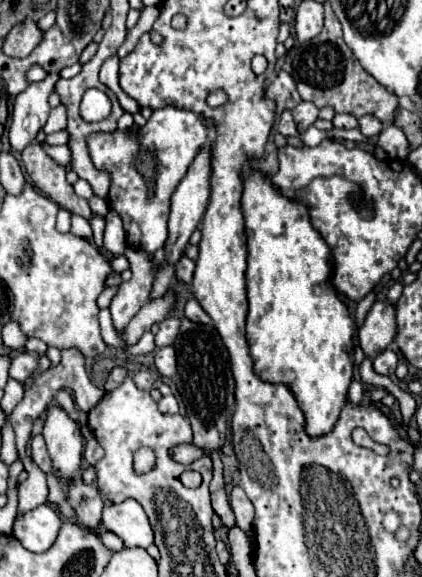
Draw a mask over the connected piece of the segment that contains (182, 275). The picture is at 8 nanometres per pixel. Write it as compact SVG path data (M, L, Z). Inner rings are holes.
M183 256L183 258L179 260L179 264L176 265L176 278L179 278L181 282L185 282L185 284L191 284L193 270L195 270L195 262L193 262L193 260L189 260L187 256Z

